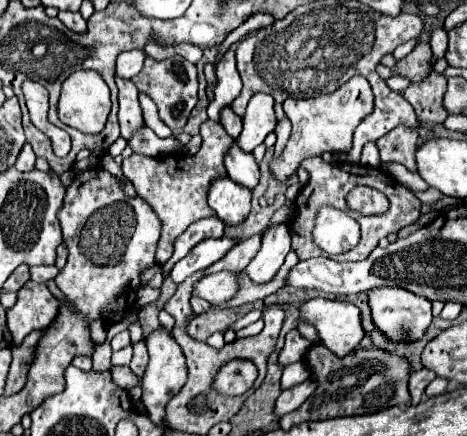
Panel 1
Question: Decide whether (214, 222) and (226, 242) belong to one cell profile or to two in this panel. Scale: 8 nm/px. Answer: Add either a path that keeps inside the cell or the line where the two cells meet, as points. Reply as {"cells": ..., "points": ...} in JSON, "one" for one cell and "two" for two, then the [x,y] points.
{"cells":"two","points":[[167,272],[172,270],[173,266],[180,259],[186,257],[198,243],[204,242],[209,238],[224,236]]}

